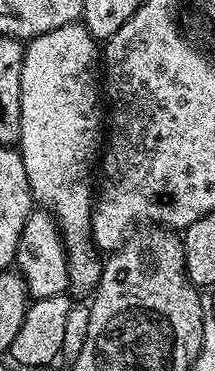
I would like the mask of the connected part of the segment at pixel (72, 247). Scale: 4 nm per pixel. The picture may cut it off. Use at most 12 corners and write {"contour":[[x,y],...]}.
{"contour":[[76,23],[30,38],[17,148],[63,236],[72,294],[105,133],[100,57]]}

